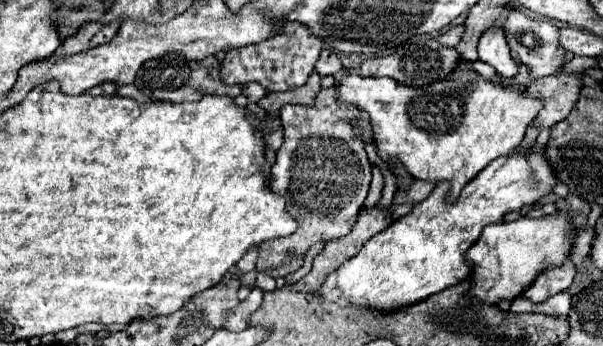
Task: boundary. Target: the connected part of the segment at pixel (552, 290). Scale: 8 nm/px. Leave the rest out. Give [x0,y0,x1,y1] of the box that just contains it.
[525,260,575,302]

